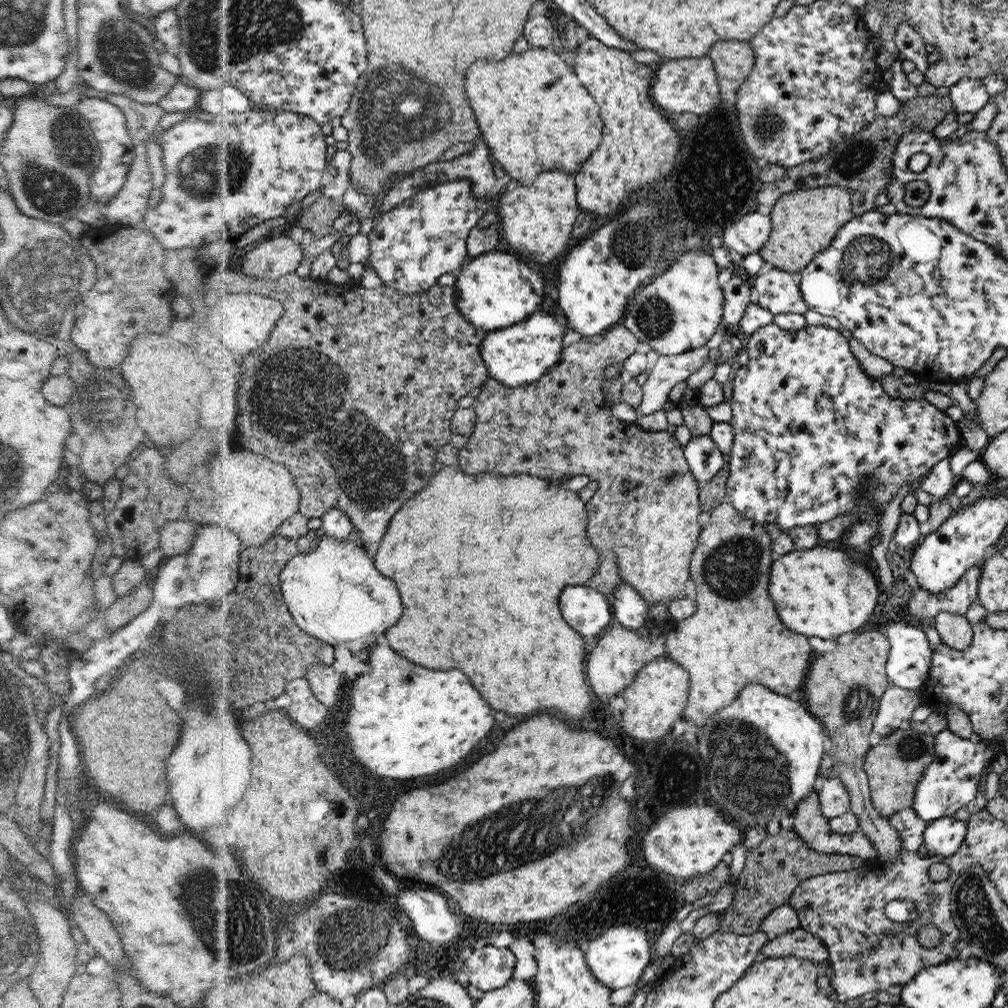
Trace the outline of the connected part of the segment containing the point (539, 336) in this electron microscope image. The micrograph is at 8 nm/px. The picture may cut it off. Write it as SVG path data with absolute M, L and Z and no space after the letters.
M540 311L516 325L487 333L481 342L481 357L494 380L510 387L529 385L544 377L560 361L566 331L564 324L558 324L552 316Z

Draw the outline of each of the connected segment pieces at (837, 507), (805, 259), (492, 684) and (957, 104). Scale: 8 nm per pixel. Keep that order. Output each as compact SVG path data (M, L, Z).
M768 324L753 332L747 338L745 351L749 354L746 365L742 365L734 376L732 398L729 401L732 409L730 418L731 427L734 433L733 445L731 448L730 462L728 462L728 478L726 485L727 501L732 502L742 516L754 520L757 523L766 525L769 522L779 524L782 532L793 529L797 526L818 526L827 520L834 520L836 517L850 514L857 509L858 505L868 505L882 509L896 496L901 486L912 482L917 487L929 470L940 460L950 458L952 454L965 446L965 439L962 430L952 418L949 411L943 411L922 398L898 399L891 397L880 384L879 379L868 376L865 370L861 369L861 362L858 362L853 354L849 340L846 339L838 329L827 326L807 325L800 330L784 330L777 324Z
M821 186L792 191L780 196L771 212L772 232L764 248L757 253L776 269L786 273L800 273L813 257L832 244L833 238L856 216L852 214L853 198L841 186Z
M458 462L444 465L441 471L435 473L431 483L421 493L412 497L402 510L398 511L390 523L389 532L386 533L380 547L375 551L377 567L382 574L386 574L388 578L394 578L398 586L402 586L402 596L404 596L404 606L406 606L402 622L398 622L396 628L388 632L386 641L396 650L402 650L406 658L422 666L430 666L438 670L452 670L452 668L466 670L466 676L470 678L470 682L474 682L474 686L478 686L478 692L482 694L482 698L486 698L486 702L490 702L494 710L506 712L508 716L534 714L534 712L550 710L550 708L556 710L562 704L562 718L578 720L590 706L590 688L586 684L586 664L582 664L586 650L584 650L584 640L578 636L578 632L574 632L562 620L560 610L558 610L560 608L558 598L560 598L562 588L583 585L587 580L591 580L600 567L597 547L590 544L589 534L586 534L586 511L584 502L578 498L576 490L560 488L542 477L528 473L522 474L522 472L518 475L497 477L490 475L490 472L474 475L466 474Z
M972 77L961 78L956 85L951 86L949 97L953 100L954 111L962 114L974 114L990 101L984 82Z

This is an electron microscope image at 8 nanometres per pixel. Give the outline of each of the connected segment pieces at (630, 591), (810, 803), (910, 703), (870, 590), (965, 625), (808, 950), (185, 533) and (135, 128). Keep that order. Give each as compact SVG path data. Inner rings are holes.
M621 581L613 590L612 606L615 623L630 631L637 631L650 614L648 603L637 590Z
M815 792L799 802L793 818L795 833L816 852L848 854L863 860L877 856L873 842L859 830L838 834L831 829L829 819L820 811L819 794Z
M890 684L881 698L880 712L874 721L877 739L893 733L896 729L908 726L912 712L923 702L918 689L906 690Z
M814 547L808 550L794 550L782 555L774 561L774 570L770 570L770 594L774 594L774 602L778 602L778 614L782 614L782 620L790 630L804 636L818 636L824 640L834 640L846 632L857 630L866 622L866 618L874 612L878 604L878 585L872 568L866 563L857 562L855 557L839 549L826 547Z
M942 612L938 613L933 623L934 628L940 634L942 643L950 647L950 649L964 651L970 647L973 638L973 630L966 616Z
M798 927L770 939L760 949L760 959L782 957L796 957L826 963L829 958L829 950L826 950L825 943L816 934Z
M182 518L166 522L160 529L159 548L163 556L173 557L190 550L198 526L198 520Z
M107 93L105 99L121 108L124 113L128 127L128 133L132 143L144 143L149 140L150 135L159 126L165 110L157 103L142 104L132 100L125 94Z

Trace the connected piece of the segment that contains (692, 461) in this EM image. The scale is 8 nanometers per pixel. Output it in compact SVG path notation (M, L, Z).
M709 434L692 436L682 450L696 480L707 482L724 466L724 454Z

